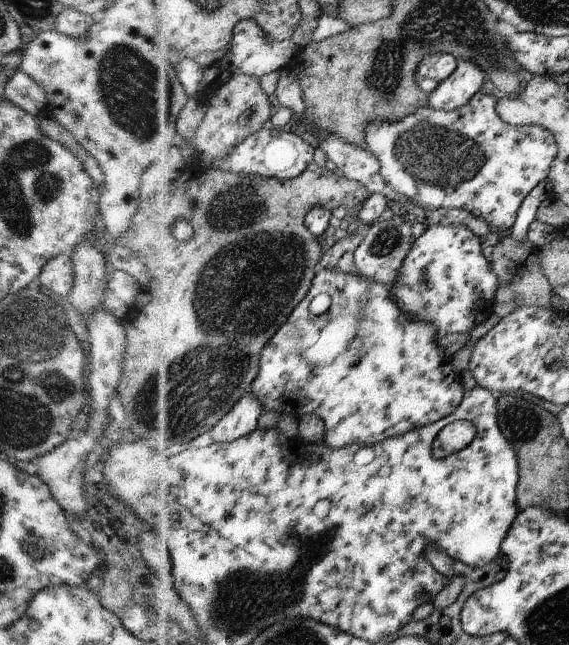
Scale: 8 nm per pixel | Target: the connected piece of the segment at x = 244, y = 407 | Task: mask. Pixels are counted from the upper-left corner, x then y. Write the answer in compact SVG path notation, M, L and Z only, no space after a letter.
M249 392L212 432L215 443L232 443L252 434L260 426L265 407L257 396Z

